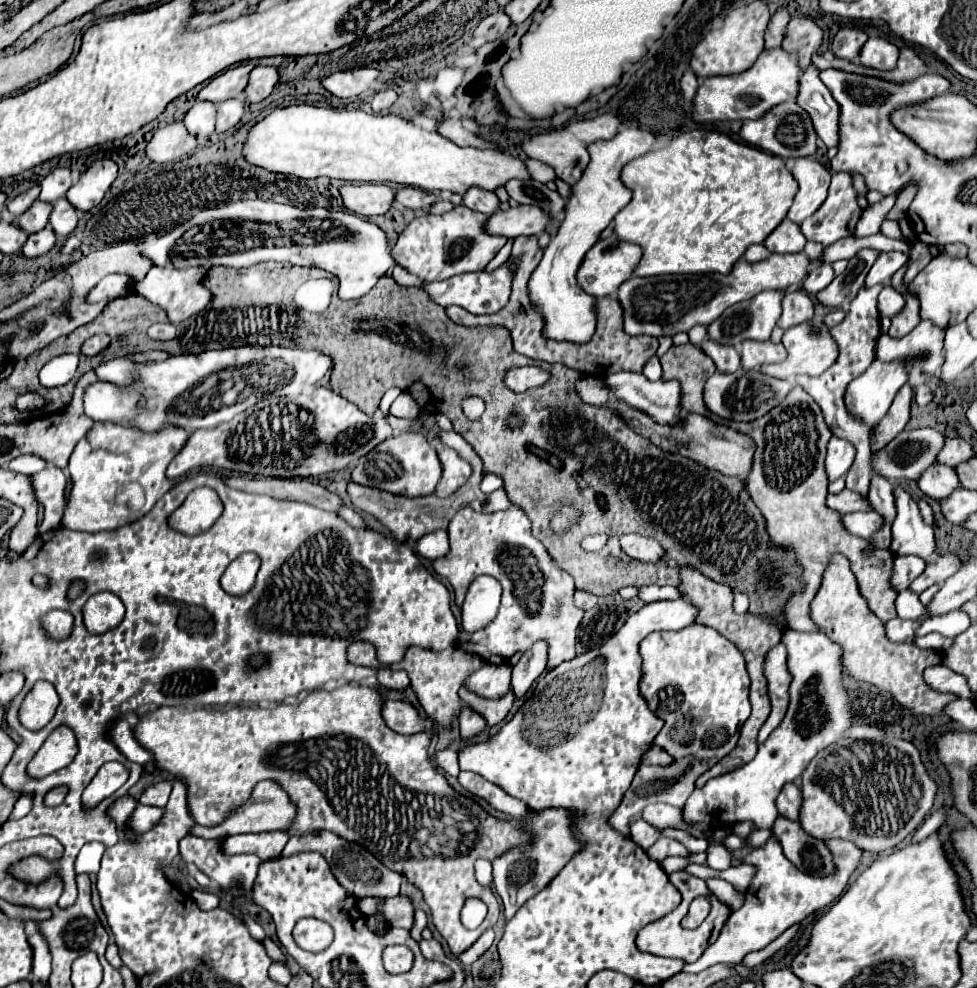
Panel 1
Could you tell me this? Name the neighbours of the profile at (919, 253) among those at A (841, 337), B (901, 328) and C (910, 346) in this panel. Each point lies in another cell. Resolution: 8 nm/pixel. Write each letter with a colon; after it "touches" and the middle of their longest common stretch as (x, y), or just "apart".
A: apart
B: touches (905, 274)
C: apart

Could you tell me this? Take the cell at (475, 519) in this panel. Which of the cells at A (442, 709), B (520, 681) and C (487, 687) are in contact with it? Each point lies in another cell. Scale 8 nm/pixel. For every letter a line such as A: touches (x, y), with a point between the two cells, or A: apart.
A: touches (471, 652)
B: touches (530, 647)
C: touches (497, 664)

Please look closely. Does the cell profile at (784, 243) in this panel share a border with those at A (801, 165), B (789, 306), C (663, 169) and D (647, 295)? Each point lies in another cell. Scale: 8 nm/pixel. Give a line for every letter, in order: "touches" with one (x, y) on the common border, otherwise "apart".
A: touches (792, 221)
B: apart
C: touches (774, 229)
D: touches (786, 253)

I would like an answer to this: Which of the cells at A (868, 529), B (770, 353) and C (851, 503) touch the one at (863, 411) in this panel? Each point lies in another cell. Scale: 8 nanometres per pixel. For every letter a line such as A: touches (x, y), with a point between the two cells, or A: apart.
A: apart
B: apart
C: apart

